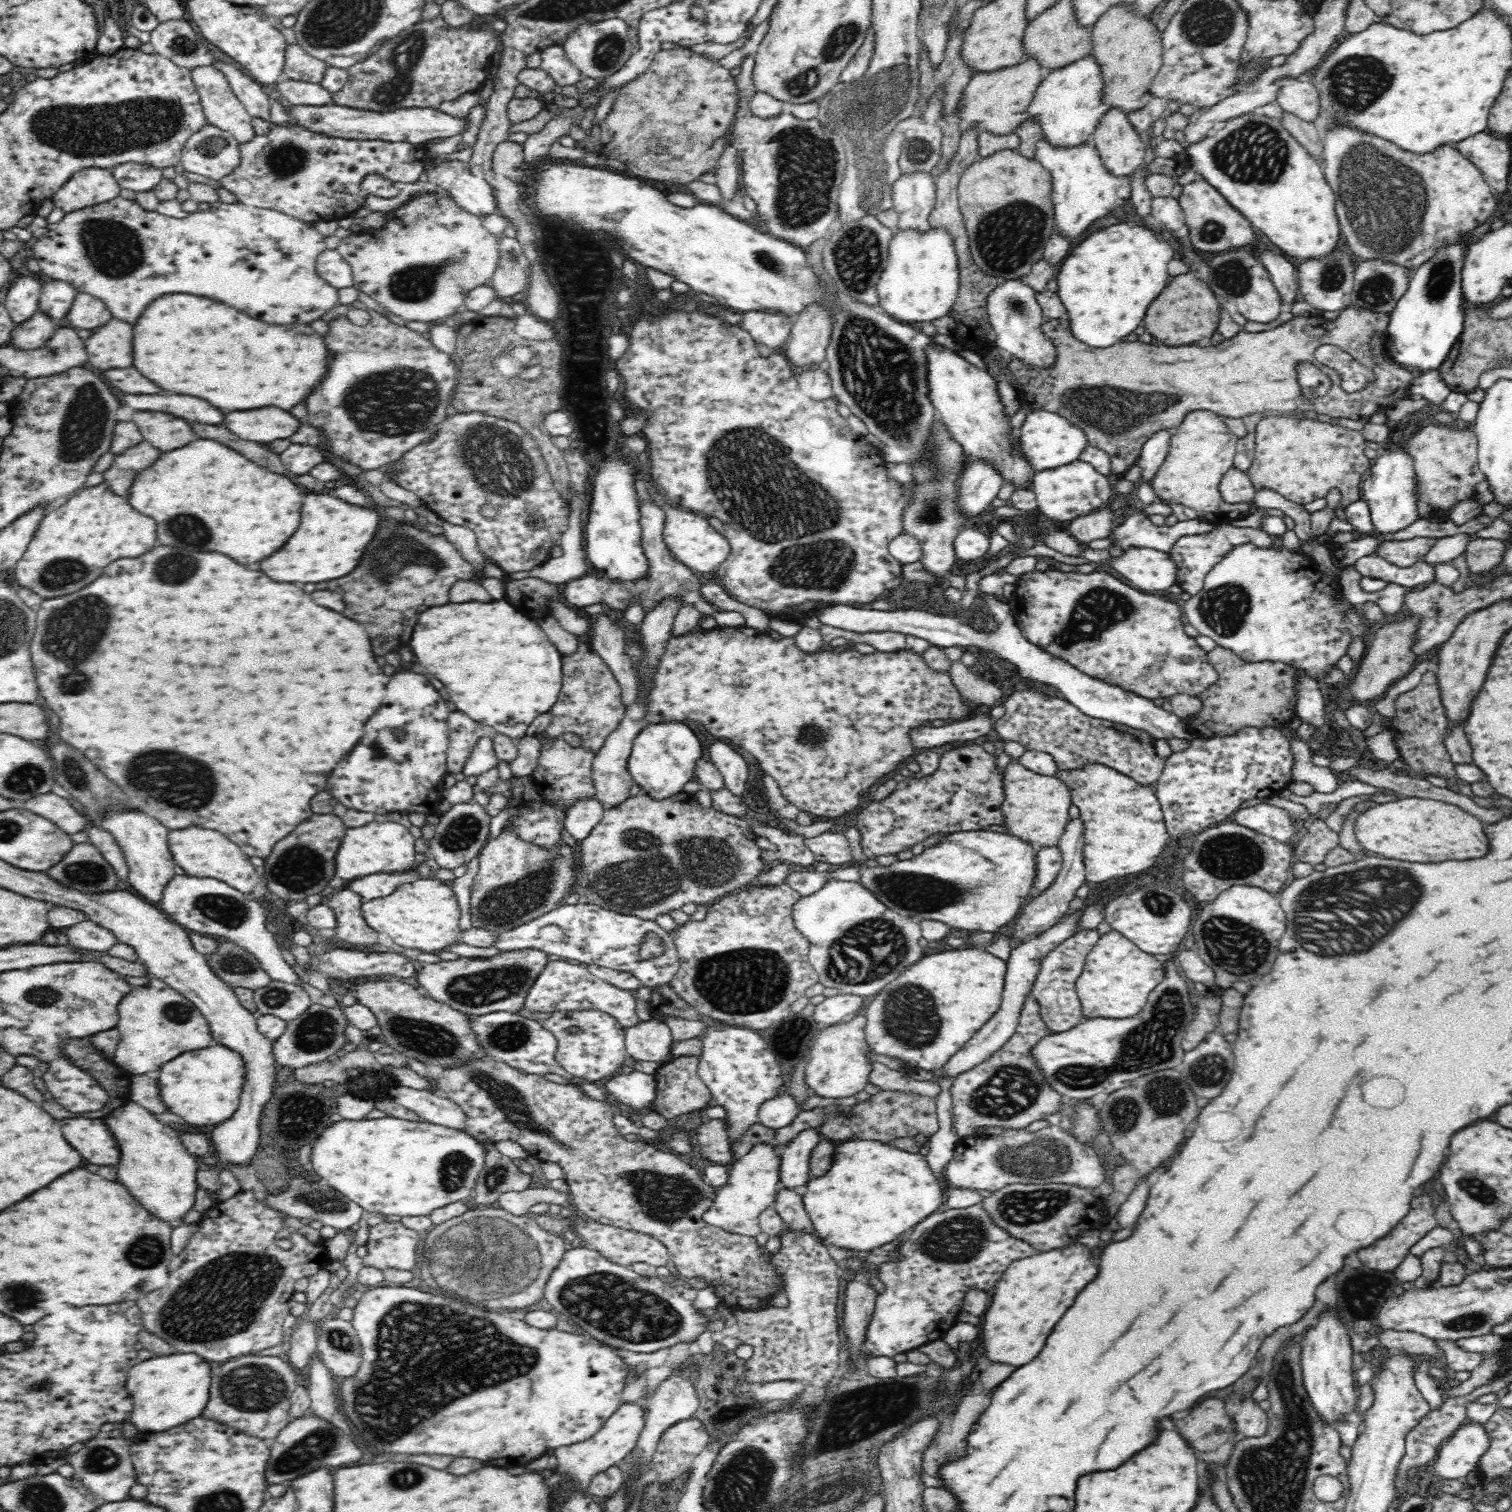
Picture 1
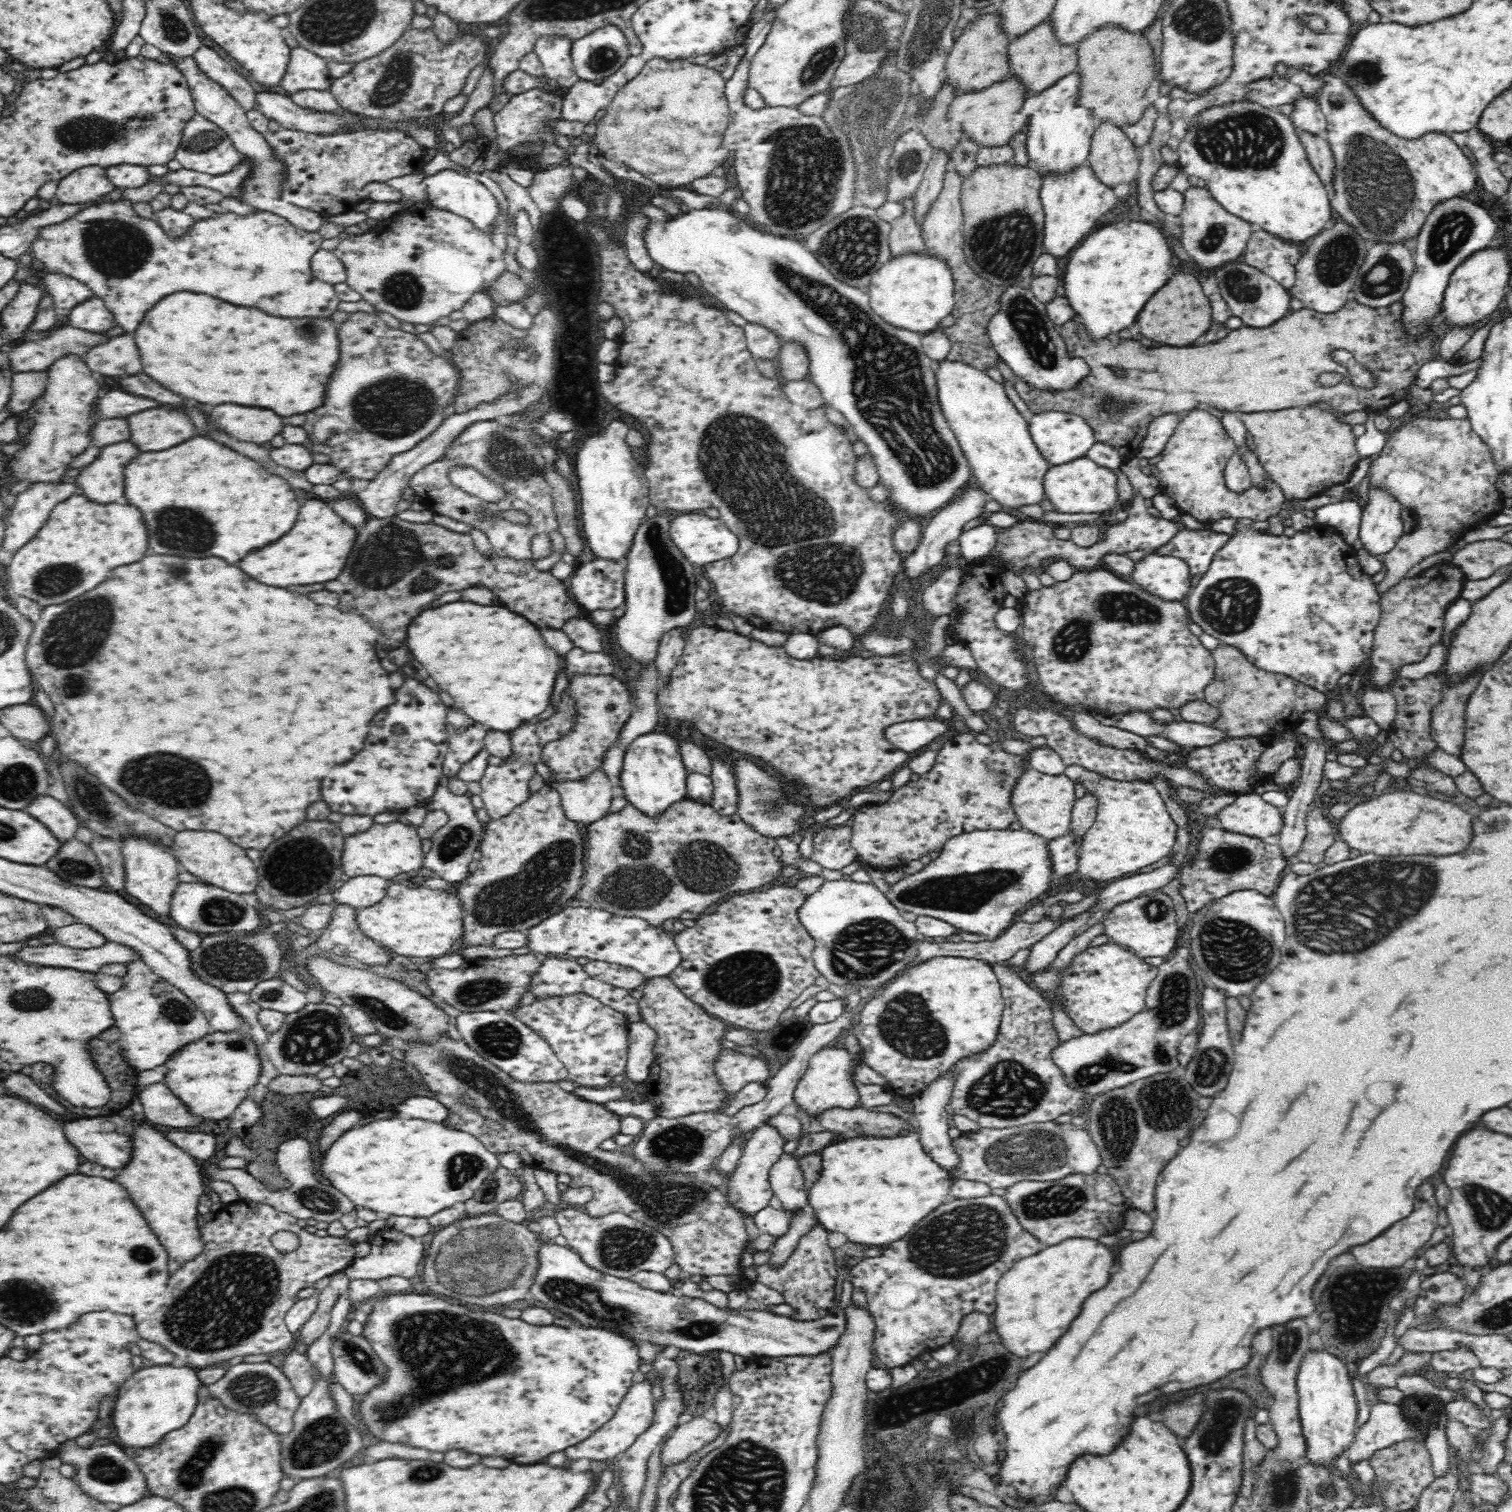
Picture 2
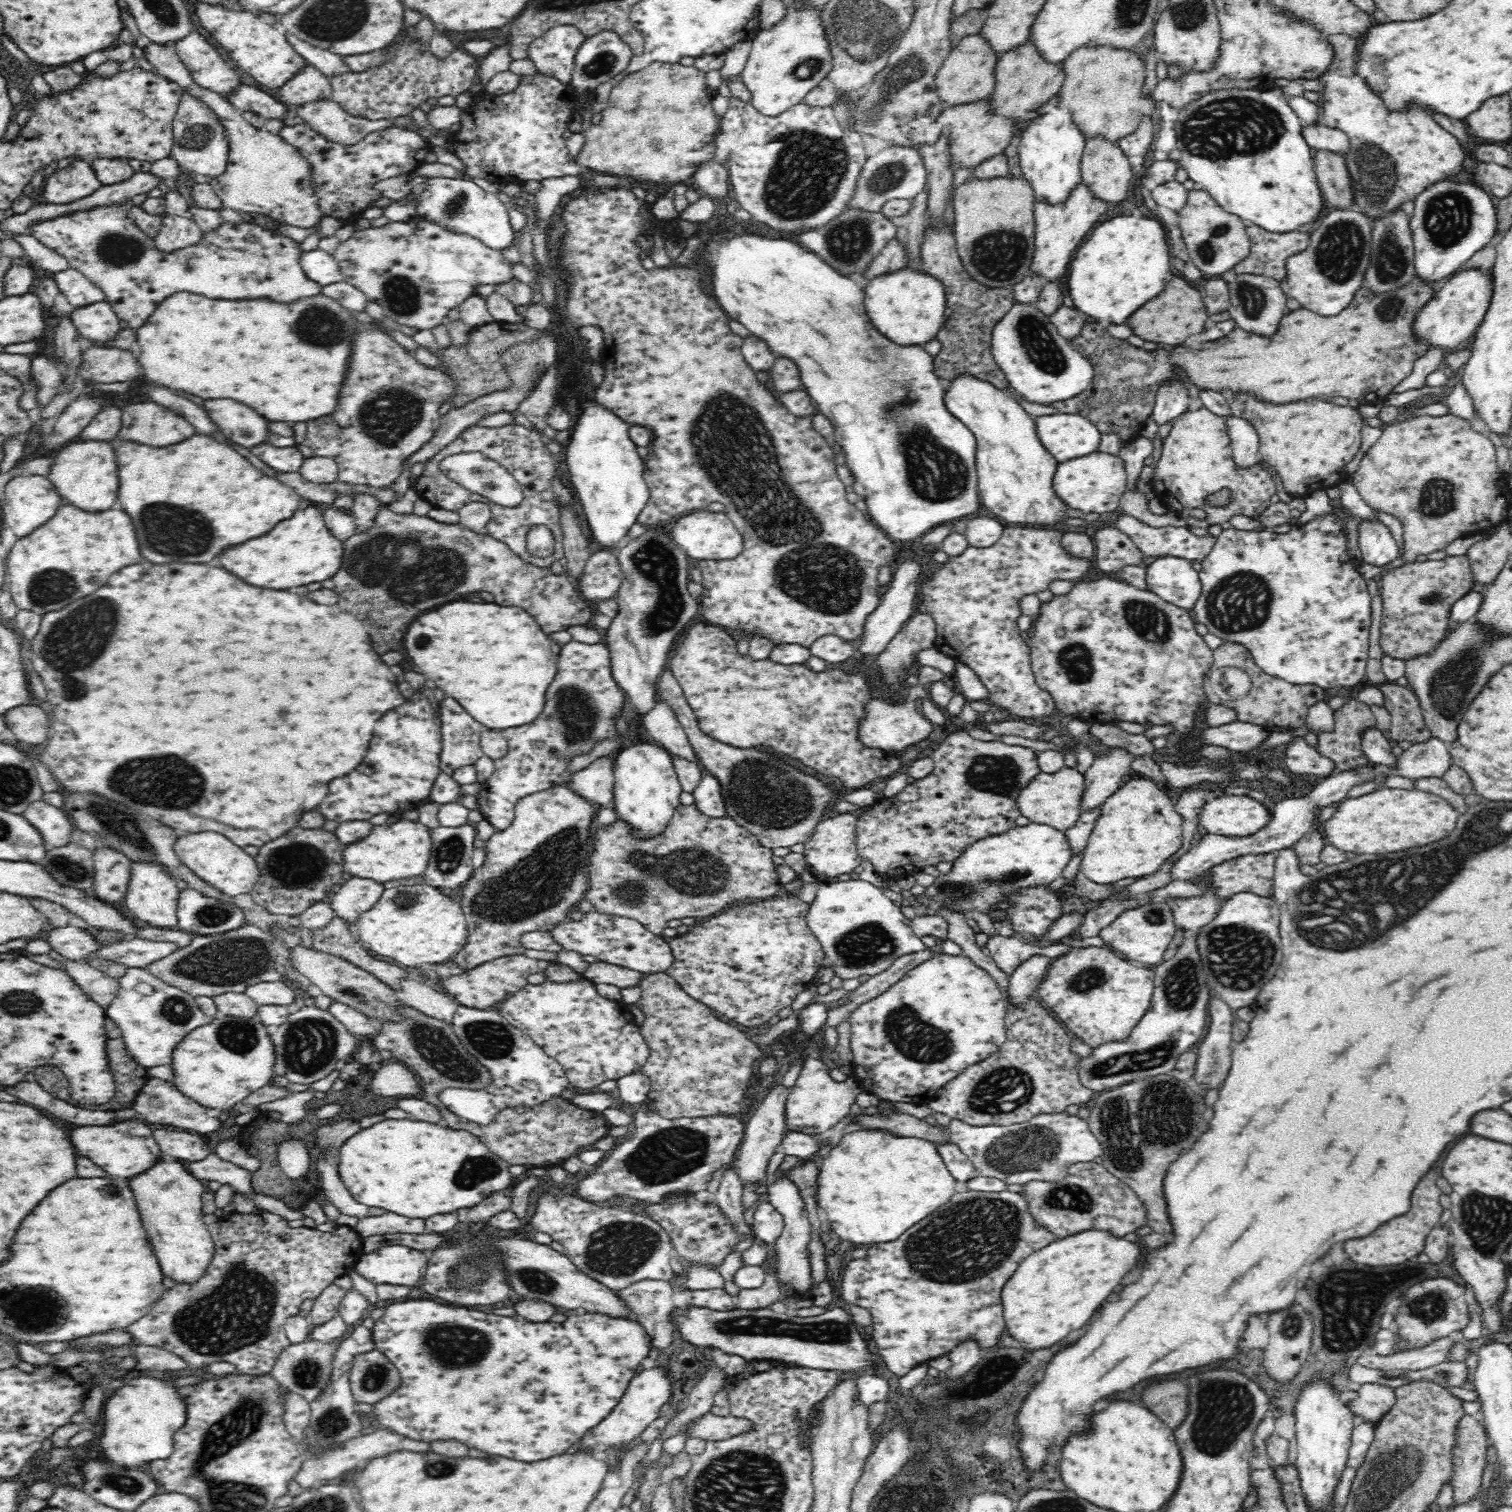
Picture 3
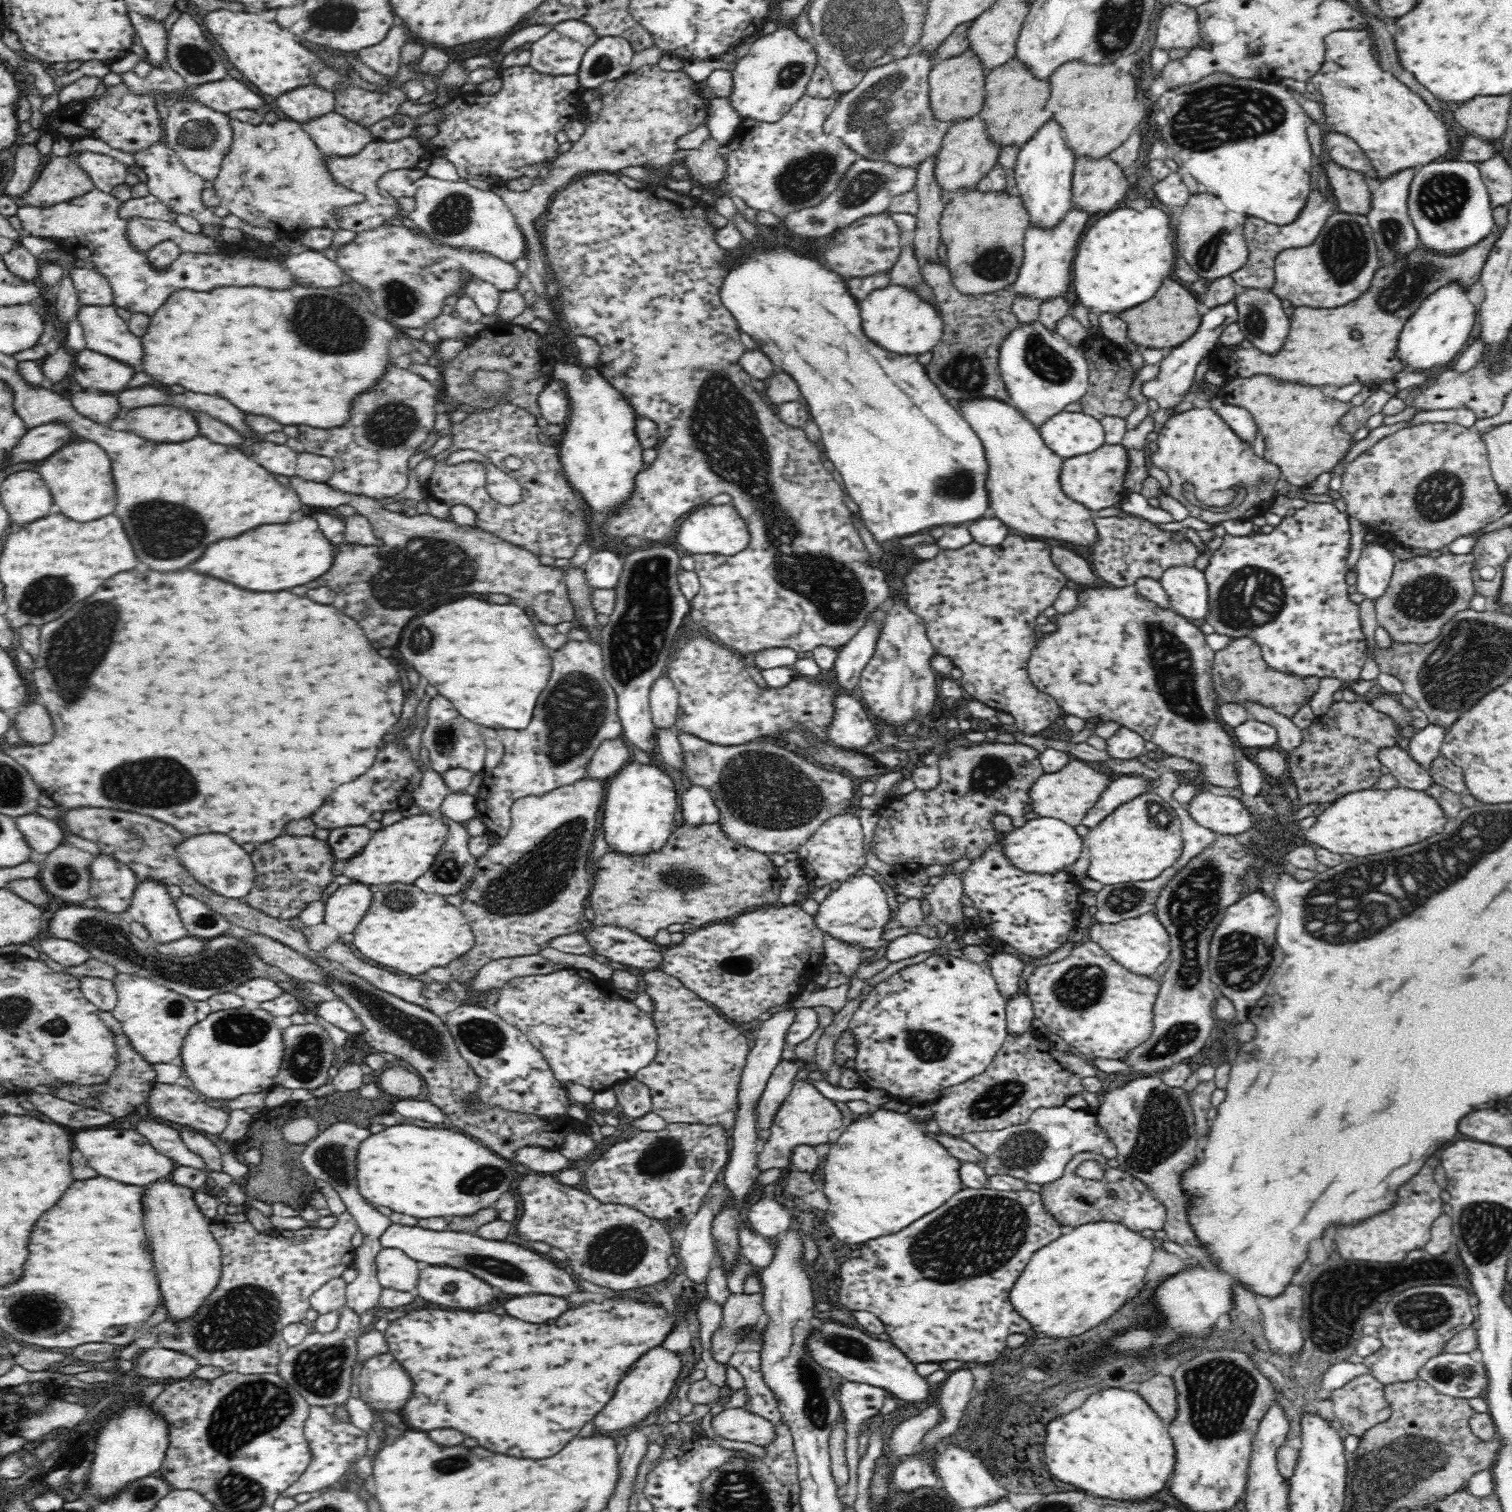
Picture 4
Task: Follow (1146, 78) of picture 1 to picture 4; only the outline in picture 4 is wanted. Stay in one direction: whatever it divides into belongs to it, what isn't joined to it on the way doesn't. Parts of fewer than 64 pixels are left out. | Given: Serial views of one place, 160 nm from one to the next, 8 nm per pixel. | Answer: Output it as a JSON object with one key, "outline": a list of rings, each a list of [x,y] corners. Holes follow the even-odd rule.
{"outline":[[[1070,62],[1060,65],[1048,78],[1050,86],[1049,98],[1046,109],[1052,114],[1051,120],[1057,122],[1061,129],[1062,137],[1068,151],[1075,159],[1099,161],[1119,148],[1131,136],[1134,129],[1145,117],[1145,104],[1136,100],[1136,86],[1130,78],[1130,74],[1122,74],[1122,71],[1114,65],[1092,67],[1083,62]]]}

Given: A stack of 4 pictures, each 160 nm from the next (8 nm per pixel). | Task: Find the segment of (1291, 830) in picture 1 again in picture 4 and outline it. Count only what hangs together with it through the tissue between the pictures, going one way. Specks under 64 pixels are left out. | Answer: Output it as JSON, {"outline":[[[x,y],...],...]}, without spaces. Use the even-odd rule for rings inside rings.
{"outline":[[[1198,789],[1186,808],[1197,824],[1220,834],[1237,835],[1253,828],[1246,806],[1231,795]]]}

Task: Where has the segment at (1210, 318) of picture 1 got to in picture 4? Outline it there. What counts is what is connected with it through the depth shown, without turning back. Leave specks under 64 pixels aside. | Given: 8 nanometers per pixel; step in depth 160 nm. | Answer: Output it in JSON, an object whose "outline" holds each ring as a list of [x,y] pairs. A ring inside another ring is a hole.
{"outline":[[[1164,280],[1158,292],[1148,302],[1124,310],[1118,316],[1128,324],[1128,338],[1136,346],[1144,348],[1174,348],[1186,342],[1198,330],[1200,324],[1198,302],[1188,290],[1184,290],[1178,282],[1172,280]]]}

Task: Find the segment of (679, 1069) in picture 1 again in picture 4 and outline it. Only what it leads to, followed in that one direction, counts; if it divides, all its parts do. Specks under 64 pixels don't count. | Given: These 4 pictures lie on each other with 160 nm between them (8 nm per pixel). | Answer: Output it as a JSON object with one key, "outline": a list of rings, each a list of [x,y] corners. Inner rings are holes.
{"outline":[[[652,969],[643,973],[646,989],[644,992],[652,998],[654,1010],[652,1019],[659,1032],[658,1053],[648,1067],[640,1070],[633,1078],[648,1088],[651,1095],[651,1110],[663,1118],[667,1124],[697,1124],[700,1126],[719,1125],[730,1133],[735,1125],[738,1104],[738,1085],[741,1072],[746,1066],[750,1054],[748,1039],[738,1028],[734,1028],[720,1017],[708,1001],[701,999],[678,978],[662,969]]]}

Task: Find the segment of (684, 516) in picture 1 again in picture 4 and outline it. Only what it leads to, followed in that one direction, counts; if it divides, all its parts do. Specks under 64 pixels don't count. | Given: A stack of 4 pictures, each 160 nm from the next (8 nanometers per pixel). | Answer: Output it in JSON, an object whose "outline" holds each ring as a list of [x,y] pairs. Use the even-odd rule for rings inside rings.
{"outline":[[[704,504],[695,510],[680,524],[676,541],[690,552],[695,554],[714,554],[724,556],[734,556],[745,550],[750,545],[750,532],[748,532],[747,522],[736,512],[732,504],[716,504],[708,506]]]}

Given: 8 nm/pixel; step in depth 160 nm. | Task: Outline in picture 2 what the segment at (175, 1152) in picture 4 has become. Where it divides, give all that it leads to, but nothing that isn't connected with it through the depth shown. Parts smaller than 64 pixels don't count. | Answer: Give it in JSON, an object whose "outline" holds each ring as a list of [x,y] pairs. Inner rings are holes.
{"outline":[[[202,1131],[168,1132],[164,1136],[168,1136],[174,1146],[178,1146],[180,1150],[187,1152],[192,1159],[198,1160],[198,1162],[207,1161],[216,1150],[216,1139],[214,1136]]]}

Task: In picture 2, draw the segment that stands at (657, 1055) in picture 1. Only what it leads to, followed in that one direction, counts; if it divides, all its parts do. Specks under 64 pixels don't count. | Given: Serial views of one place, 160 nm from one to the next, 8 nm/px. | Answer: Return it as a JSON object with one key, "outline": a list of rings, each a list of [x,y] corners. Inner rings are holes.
{"outline":[[[642,1020],[631,1022],[629,1026],[631,1054],[628,1058],[625,1076],[632,1086],[642,1086],[648,1080],[650,1062],[652,1062],[652,1045],[656,1040],[654,1031]]]}

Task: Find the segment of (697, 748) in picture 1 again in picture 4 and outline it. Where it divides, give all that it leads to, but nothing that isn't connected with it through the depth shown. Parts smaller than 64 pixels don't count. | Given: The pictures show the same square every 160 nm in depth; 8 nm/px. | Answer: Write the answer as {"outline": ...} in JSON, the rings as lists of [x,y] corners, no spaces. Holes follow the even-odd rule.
{"outline":[[[629,761],[607,783],[602,832],[604,832],[604,840],[610,848],[610,852],[620,857],[646,857],[648,854],[662,850],[676,828],[674,816],[676,816],[676,810],[678,810],[678,802],[676,802],[672,779],[654,764],[640,764],[637,761]]]}

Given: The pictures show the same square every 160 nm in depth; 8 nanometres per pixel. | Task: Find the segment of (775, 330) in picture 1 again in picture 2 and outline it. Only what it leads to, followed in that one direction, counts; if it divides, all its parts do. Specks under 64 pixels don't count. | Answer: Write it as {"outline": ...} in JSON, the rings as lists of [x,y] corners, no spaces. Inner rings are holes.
{"outline":[[[746,324],[743,331],[748,351],[756,360],[776,359],[782,342],[773,332],[752,324]]]}

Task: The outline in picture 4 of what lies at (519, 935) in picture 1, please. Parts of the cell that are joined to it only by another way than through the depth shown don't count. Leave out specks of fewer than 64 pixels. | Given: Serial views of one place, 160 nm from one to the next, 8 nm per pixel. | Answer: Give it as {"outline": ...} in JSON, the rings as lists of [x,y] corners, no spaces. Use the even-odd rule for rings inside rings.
{"outline":[[[592,926],[584,931],[584,935],[588,937],[593,952],[635,970],[656,969],[663,959],[660,946],[620,926]]]}

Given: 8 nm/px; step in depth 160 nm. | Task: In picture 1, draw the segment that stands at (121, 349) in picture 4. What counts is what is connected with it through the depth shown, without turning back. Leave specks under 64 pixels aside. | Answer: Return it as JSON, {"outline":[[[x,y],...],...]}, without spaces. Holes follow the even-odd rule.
{"outline":[[[78,292],[66,318],[70,320],[72,326],[92,330],[92,328],[106,326],[112,320],[112,314],[108,312],[108,307],[99,298]]]}

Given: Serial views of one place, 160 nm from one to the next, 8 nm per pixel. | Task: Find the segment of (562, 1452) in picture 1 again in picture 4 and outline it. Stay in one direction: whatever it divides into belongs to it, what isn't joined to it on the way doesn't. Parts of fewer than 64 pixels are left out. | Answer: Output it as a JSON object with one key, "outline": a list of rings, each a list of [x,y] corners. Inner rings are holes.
{"outline":[[[664,1345],[652,1347],[621,1377],[613,1390],[612,1398],[609,1398],[604,1408],[594,1415],[595,1430],[606,1434],[641,1423],[651,1411],[660,1408],[669,1400],[668,1397],[680,1370],[682,1370],[682,1359],[679,1352],[668,1350]]]}

